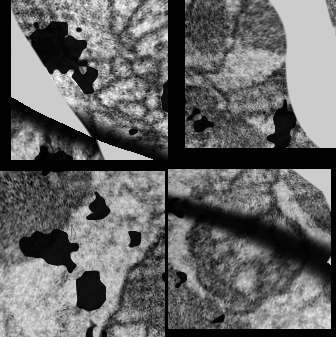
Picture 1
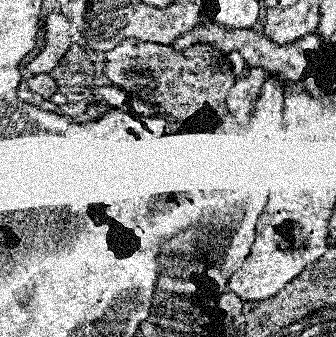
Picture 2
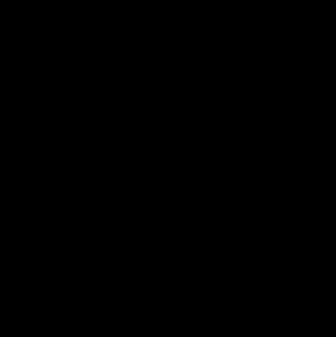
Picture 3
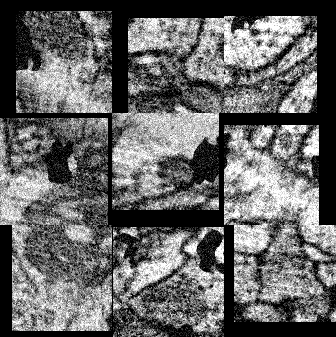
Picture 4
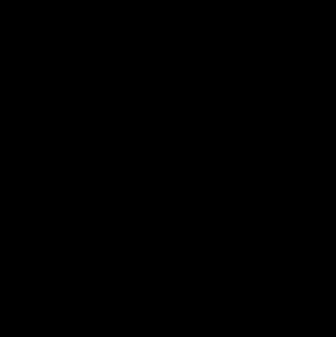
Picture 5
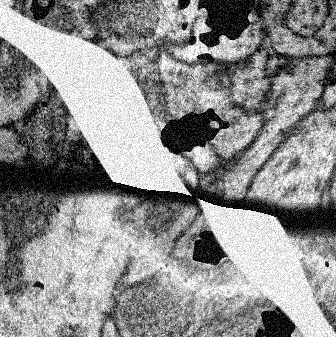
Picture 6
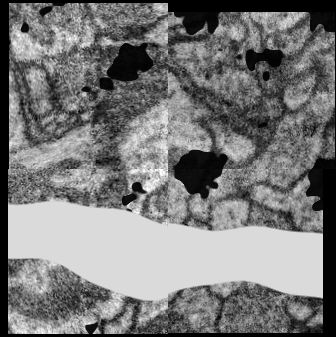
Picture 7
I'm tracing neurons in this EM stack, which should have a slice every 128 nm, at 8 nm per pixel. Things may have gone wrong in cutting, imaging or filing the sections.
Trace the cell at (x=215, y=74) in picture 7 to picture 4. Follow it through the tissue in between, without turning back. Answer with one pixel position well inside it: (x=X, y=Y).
(x=208, y=65)

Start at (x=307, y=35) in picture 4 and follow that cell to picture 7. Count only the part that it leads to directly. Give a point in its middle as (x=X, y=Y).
(x=285, y=44)

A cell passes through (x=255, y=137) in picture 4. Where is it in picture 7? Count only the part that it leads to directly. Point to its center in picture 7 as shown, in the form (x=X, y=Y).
(x=295, y=94)

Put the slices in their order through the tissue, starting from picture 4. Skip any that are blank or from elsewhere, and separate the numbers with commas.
4, 7, 6, 2, 1

